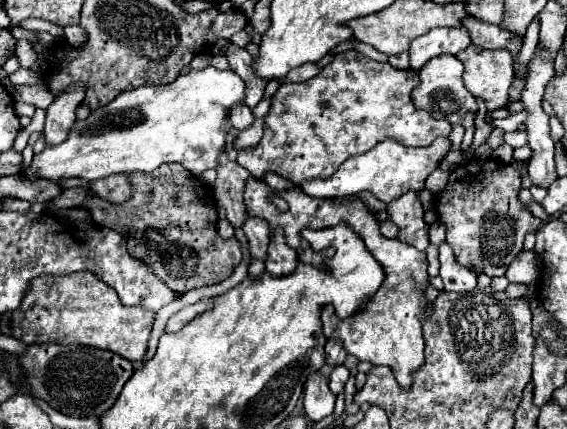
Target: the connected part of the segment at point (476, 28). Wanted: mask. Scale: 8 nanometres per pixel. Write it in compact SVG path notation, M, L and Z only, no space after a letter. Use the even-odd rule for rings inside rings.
M467 16L467 20L463 20L463 24L469 30L473 44L477 44L481 48L505 48L513 54L513 58L517 58L523 40L519 40L515 34L501 30L495 24L475 20L475 16Z

